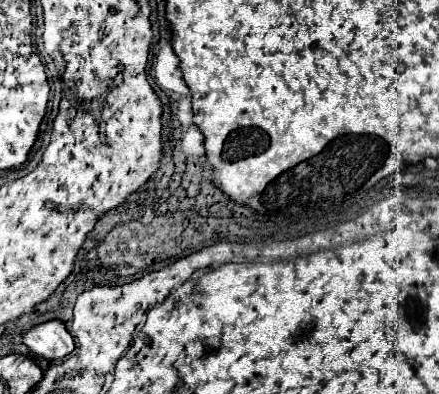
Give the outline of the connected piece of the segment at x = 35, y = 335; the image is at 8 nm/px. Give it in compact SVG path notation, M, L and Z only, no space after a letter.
M57 319L31 327L23 335L23 343L29 347L33 355L49 359L49 361L59 361L71 355L71 351L75 349L73 337L65 329L65 325Z

